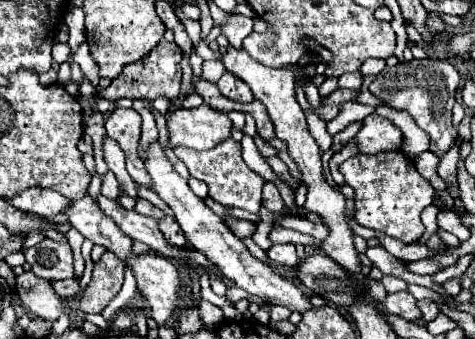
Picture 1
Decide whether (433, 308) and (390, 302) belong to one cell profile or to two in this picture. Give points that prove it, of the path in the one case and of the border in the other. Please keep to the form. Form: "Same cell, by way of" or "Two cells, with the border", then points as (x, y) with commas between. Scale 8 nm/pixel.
Two cells, with the border (418, 302), (417, 305), (419, 306), (419, 309), (421, 309), (422, 313), (422, 321)

